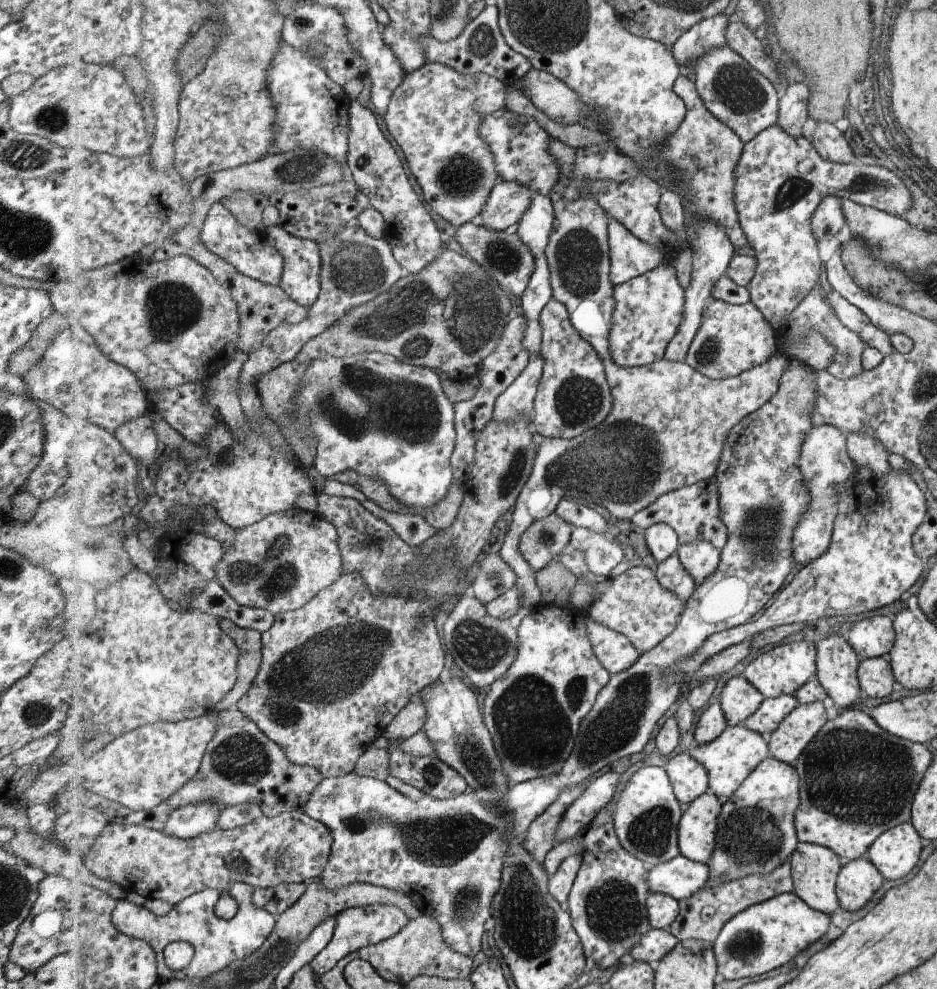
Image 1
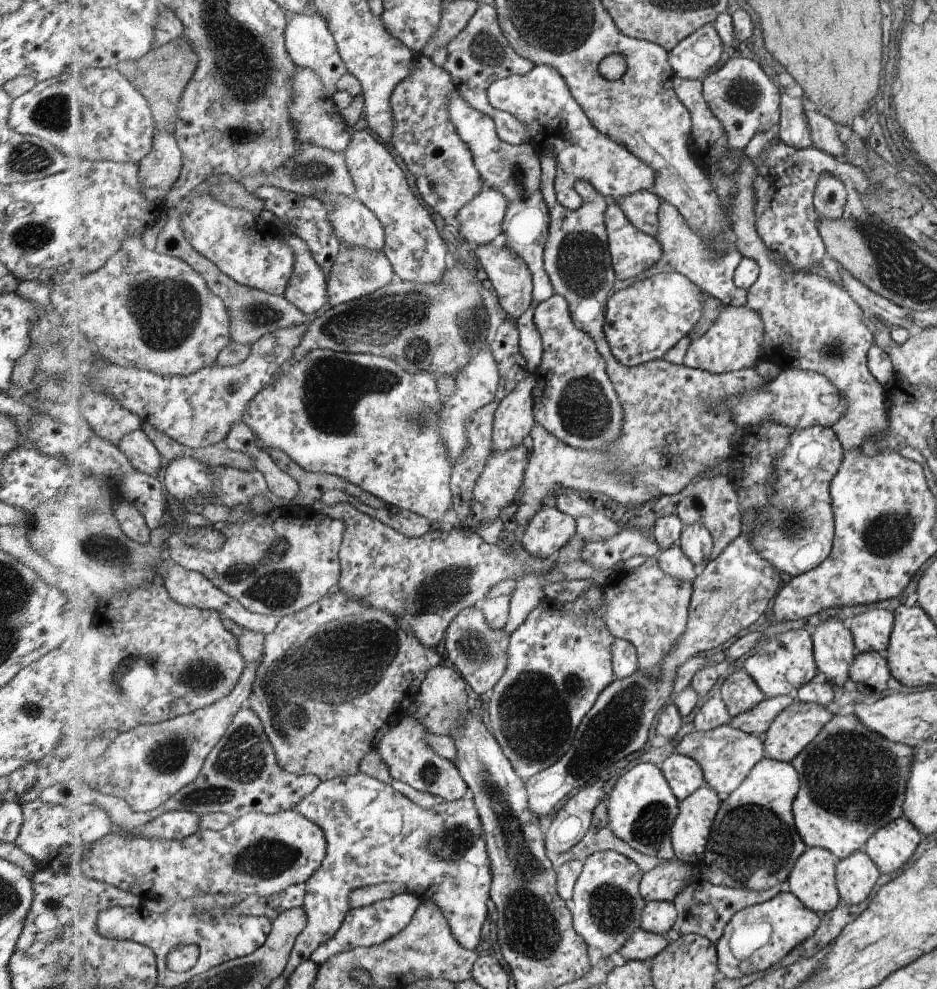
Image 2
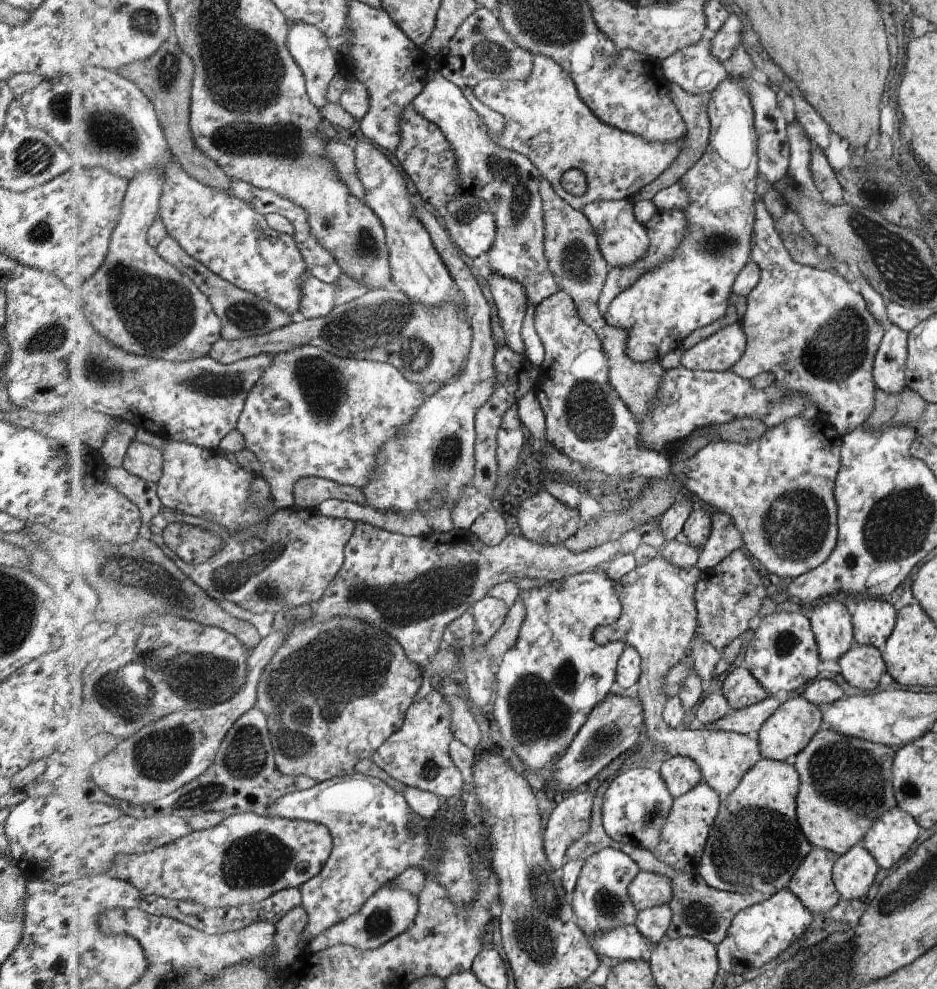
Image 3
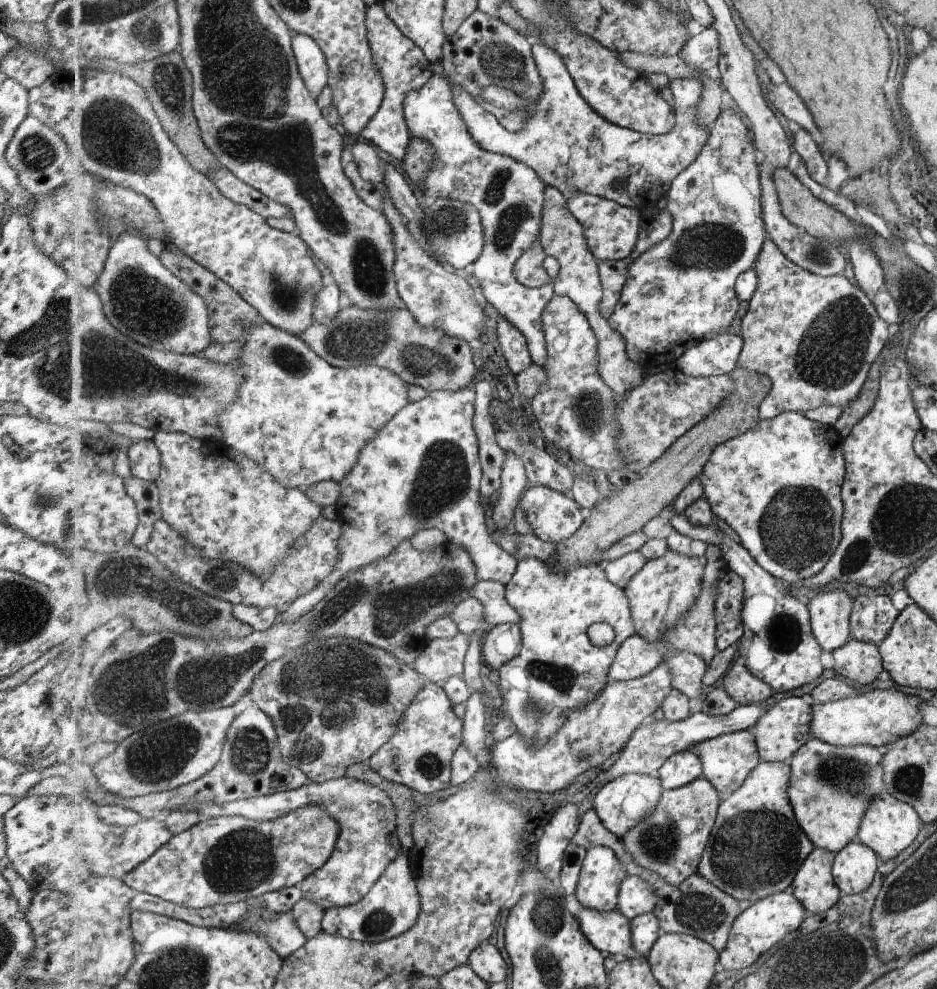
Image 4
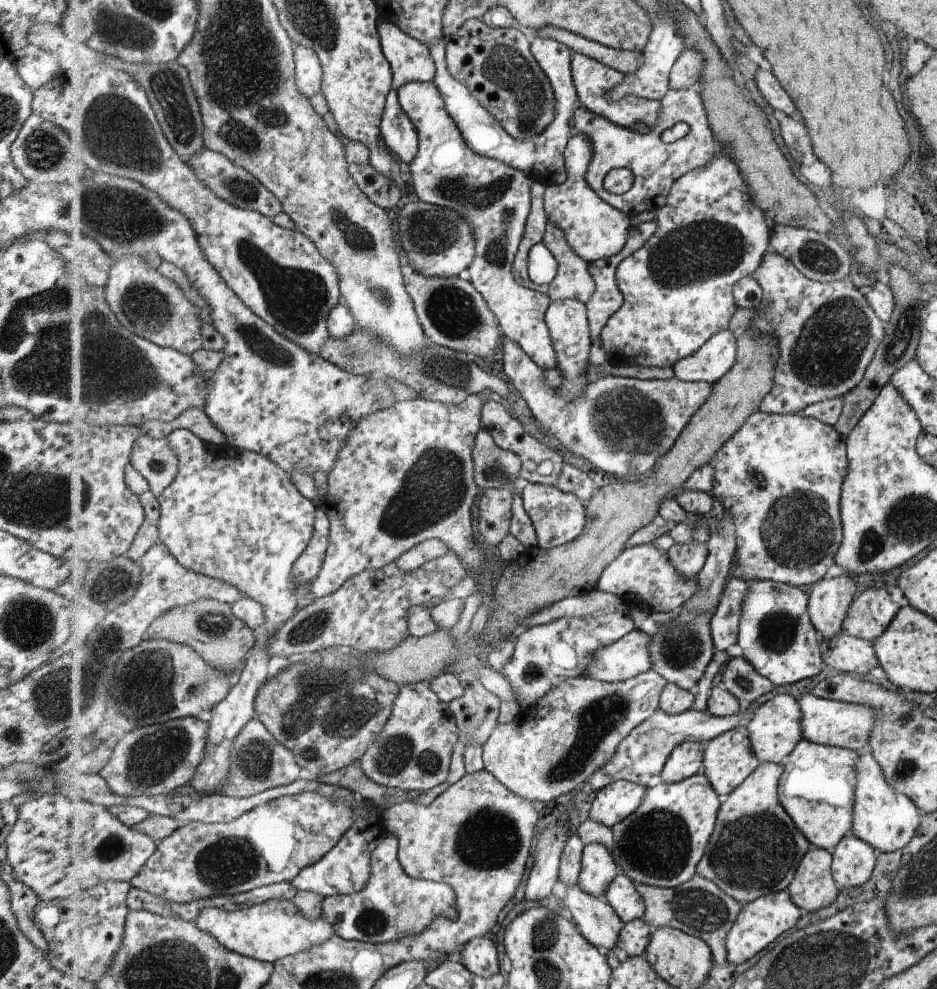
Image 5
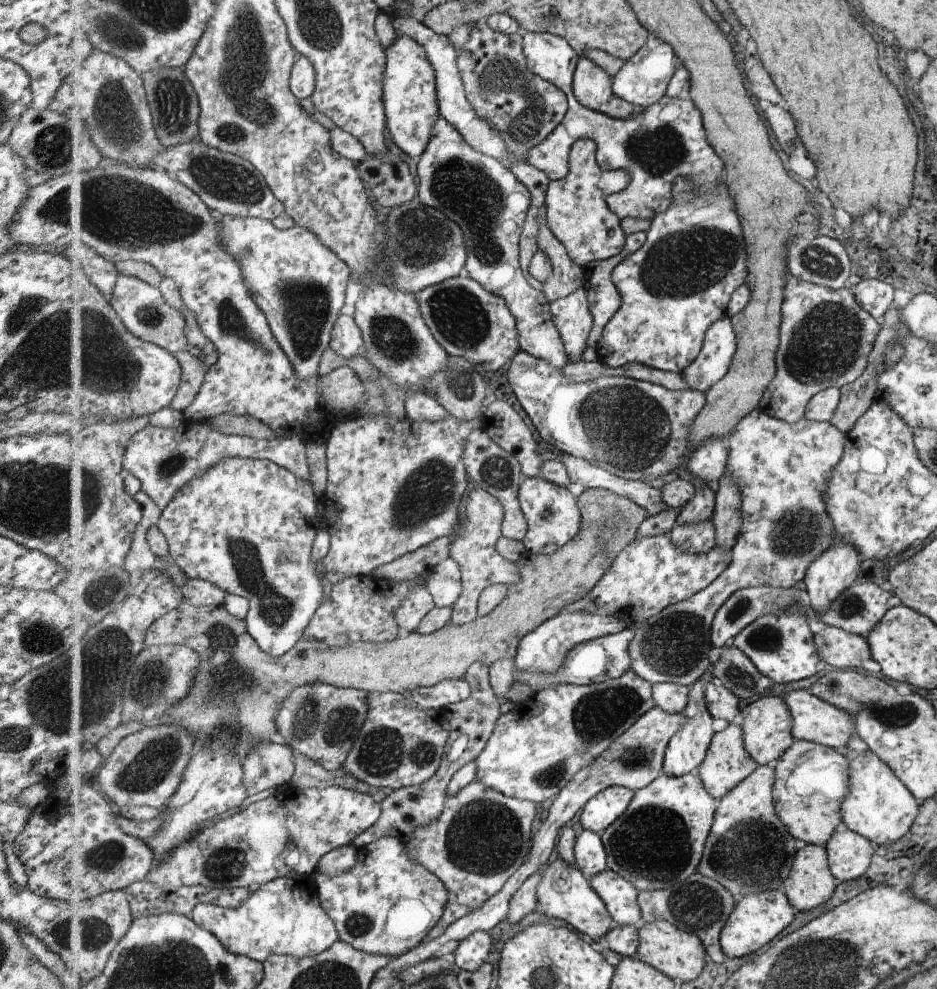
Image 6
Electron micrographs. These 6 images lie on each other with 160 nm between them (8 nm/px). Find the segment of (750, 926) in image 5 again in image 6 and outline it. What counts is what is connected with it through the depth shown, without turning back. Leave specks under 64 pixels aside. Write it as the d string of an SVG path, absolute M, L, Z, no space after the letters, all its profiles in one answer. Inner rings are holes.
M782 889L766 890L760 893L751 893L738 901L737 908L725 925L721 935L721 944L728 958L745 958L753 952L761 950L769 942L773 942L785 928L791 926L795 920L797 910L787 898Z

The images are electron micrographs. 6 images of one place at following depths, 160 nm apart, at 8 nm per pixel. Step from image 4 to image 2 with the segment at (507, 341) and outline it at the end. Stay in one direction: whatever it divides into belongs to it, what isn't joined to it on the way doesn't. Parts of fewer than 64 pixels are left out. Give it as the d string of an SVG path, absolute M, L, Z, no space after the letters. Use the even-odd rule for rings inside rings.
M487 244L476 249L477 263L481 265L497 293L498 304L511 317L518 320L534 303L534 280L527 264L515 252L504 246Z

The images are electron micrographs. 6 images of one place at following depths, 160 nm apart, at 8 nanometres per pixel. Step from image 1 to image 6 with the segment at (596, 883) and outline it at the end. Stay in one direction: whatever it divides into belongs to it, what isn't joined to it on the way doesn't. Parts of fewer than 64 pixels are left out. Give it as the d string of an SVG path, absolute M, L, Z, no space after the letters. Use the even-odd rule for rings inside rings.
M583 830L576 844L576 866L591 880L595 875L609 870L606 844L602 835L595 831Z

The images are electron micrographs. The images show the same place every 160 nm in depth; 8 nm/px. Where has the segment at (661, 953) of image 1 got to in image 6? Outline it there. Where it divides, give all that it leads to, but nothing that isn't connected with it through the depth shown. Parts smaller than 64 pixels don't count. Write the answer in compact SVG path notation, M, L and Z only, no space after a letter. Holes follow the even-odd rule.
M561 858L553 860L543 868L543 880L538 886L537 912L548 918L565 920L575 930L590 936L593 940L606 937L616 926L614 918L607 908L606 901L591 886L589 878L575 864Z

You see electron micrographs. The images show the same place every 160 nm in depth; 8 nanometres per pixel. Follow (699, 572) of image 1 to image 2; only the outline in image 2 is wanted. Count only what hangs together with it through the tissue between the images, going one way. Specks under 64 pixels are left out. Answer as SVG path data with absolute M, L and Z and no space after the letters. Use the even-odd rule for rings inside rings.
M696 522L684 527L679 544L683 552L698 566L707 566L714 551L714 536L708 528Z

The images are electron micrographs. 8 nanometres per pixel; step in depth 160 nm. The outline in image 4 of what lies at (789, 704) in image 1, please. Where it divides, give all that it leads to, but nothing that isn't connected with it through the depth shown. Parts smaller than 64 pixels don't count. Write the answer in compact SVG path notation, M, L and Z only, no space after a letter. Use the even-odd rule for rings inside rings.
M764 704L739 705L736 710L730 714L721 716L712 716L704 711L689 716L686 720L678 722L670 722L669 720L652 720L650 724L639 728L634 733L626 748L621 752L619 760L609 768L609 776L613 776L613 780L619 779L621 776L631 775L634 773L656 775L671 759L671 756L677 752L684 752L694 744L701 744L707 740L715 739L722 735L735 733L738 731L752 730L767 712Z

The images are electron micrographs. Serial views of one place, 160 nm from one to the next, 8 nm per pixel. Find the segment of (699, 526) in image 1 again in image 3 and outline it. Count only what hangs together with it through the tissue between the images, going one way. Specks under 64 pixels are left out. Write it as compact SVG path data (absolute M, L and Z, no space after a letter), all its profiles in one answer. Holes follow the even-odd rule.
M694 498L694 502L695 508L707 510L712 519L710 540L701 550L702 555L698 562L698 568L703 573L706 573L719 566L729 554L743 548L743 536L739 532L739 528L733 524L733 520L725 512L721 512L721 510L715 511L698 498Z

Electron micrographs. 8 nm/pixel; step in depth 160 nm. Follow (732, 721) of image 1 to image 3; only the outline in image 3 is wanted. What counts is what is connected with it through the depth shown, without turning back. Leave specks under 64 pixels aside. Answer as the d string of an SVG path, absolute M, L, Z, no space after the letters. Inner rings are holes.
M742 666L728 674L722 686L722 693L729 700L732 709L743 709L758 704L769 696L754 674Z

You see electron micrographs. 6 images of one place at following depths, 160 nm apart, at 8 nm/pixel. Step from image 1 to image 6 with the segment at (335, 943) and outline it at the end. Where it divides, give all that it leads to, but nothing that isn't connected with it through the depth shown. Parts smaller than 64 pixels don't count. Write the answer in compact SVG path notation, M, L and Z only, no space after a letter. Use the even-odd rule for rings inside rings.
M383 837L358 849L357 864L338 877L320 876L318 897L322 907L334 920L341 940L373 955L395 958L418 947L442 919L449 904L450 889L428 868L416 863L398 837Z

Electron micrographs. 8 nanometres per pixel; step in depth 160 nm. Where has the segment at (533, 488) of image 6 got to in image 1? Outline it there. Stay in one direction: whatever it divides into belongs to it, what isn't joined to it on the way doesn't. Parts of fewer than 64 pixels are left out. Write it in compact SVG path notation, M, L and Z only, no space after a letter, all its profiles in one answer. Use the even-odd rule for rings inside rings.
M551 514L535 522L521 538L519 548L523 558L539 572L560 558L563 548L571 543L574 525L559 514Z

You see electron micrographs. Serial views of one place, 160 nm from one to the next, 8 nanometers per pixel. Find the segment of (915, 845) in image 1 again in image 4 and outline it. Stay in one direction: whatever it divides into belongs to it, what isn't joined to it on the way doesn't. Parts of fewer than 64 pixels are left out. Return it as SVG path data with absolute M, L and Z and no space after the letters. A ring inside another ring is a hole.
M887 791L884 797L876 797L871 802L866 816L863 816L858 842L874 849L884 862L889 862L889 860L897 858L903 850L907 850L915 842L915 837L921 828L921 818L915 812L915 808L911 804L895 798Z

